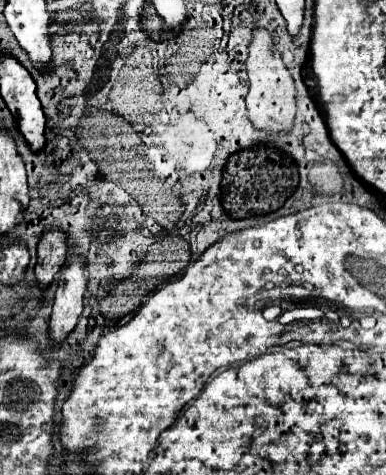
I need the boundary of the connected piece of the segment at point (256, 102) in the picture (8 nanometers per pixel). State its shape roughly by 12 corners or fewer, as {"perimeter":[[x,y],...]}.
{"perimeter":[[253,29],[247,109],[259,129],[289,131],[295,85],[271,33]]}

